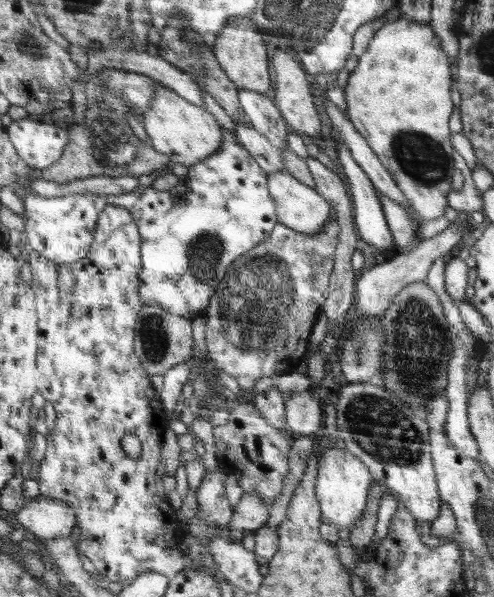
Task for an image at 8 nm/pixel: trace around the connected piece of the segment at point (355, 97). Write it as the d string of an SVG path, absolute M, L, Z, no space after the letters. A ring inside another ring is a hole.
M407 18L384 24L371 39L370 47L350 72L344 88L346 114L359 134L368 141L371 150L403 191L407 201L421 222L443 216L447 208L453 166L453 146L449 132L449 116L453 112L451 102L451 64L443 52L441 39L428 23L407 22Z

